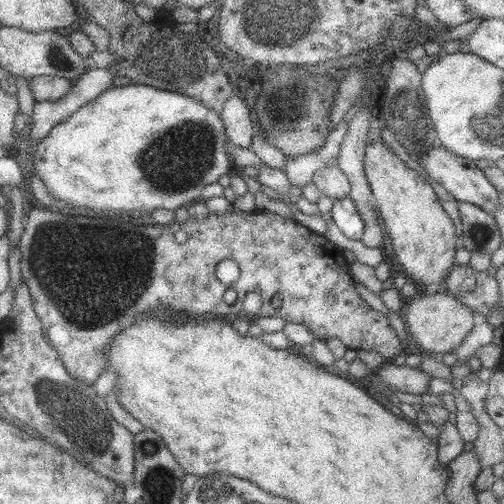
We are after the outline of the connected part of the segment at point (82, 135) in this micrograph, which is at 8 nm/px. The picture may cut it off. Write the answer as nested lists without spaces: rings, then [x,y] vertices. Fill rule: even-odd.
[[[134,83],[127,86],[115,86],[103,92],[86,106],[80,108],[75,114],[72,114],[68,120],[62,122],[52,129],[52,132],[39,145],[33,149],[34,153],[34,173],[45,181],[47,190],[61,202],[61,208],[66,210],[68,206],[74,208],[100,208],[100,210],[116,210],[126,214],[126,216],[138,216],[143,213],[150,214],[158,208],[166,208],[166,210],[175,211],[180,206],[189,206],[199,201],[204,201],[203,190],[207,184],[218,182],[218,179],[223,174],[230,173],[232,167],[228,159],[225,146],[228,144],[226,138],[224,121],[221,115],[216,111],[204,107],[204,104],[198,102],[188,94],[178,94],[168,90],[160,90],[153,86],[148,86],[140,83]]]

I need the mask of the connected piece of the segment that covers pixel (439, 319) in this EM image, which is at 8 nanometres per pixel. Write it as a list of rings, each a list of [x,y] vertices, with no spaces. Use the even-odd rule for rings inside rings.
[[[433,290],[406,300],[402,317],[407,333],[416,341],[416,345],[423,353],[437,357],[454,353],[460,347],[460,343],[468,337],[468,333],[472,332],[477,322],[470,308],[466,308],[452,294],[448,292],[439,294]]]

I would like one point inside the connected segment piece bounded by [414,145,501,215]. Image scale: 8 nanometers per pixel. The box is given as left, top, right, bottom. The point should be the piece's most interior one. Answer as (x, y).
(465, 179)

